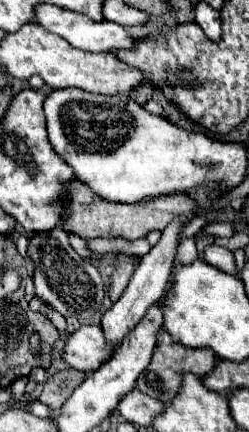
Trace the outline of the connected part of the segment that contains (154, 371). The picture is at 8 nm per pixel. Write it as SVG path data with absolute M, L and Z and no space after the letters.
M159 330L157 332L157 344L153 348L153 358L151 364L143 370L143 374L137 378L137 390L159 400L159 402L167 402L175 396L175 392L179 390L179 378L181 372L191 372L195 376L203 376L209 370L213 370L215 366L215 356L211 354L211 350L185 350L183 346L177 346L175 340L171 340L167 336L167 332Z

